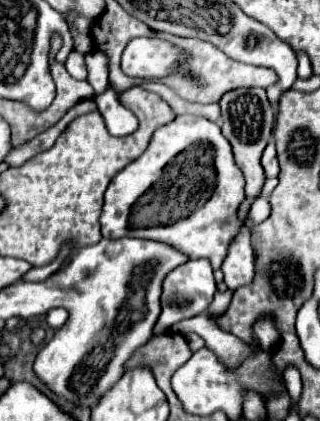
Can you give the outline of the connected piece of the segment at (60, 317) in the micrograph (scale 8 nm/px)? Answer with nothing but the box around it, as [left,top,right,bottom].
[47,309,67,329]

